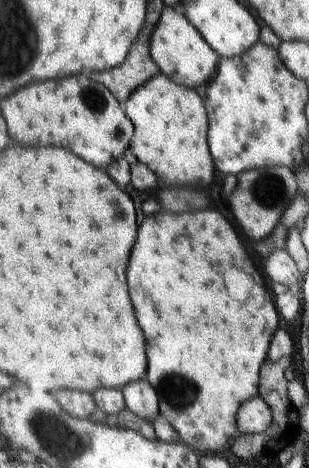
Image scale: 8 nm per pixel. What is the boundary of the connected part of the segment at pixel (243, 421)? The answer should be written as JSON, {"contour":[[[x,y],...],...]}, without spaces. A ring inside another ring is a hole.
{"contour":[[[256,396],[238,408],[236,420],[242,435],[261,435],[272,424],[272,413],[266,402]]]}

